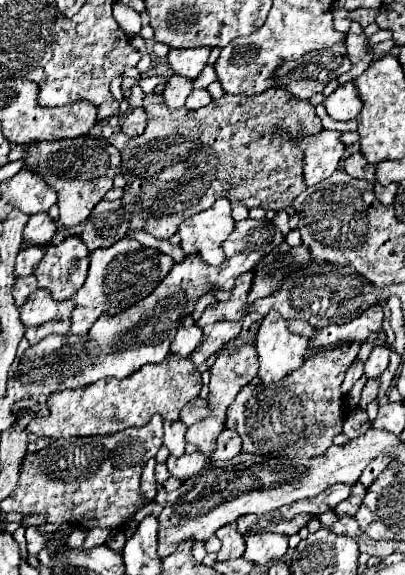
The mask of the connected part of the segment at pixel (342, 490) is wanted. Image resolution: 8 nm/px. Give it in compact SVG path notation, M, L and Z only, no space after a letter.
M338 484L338 486L330 486L326 492L314 496L314 498L308 498L308 500L298 500L290 506L284 506L284 508L278 508L276 512L268 514L268 518L274 518L274 520L284 520L284 518L290 518L290 516L296 516L300 512L304 514L314 514L314 516L320 516L332 508L336 508L340 502L344 502L350 492L352 492L354 486L346 486L346 484Z

